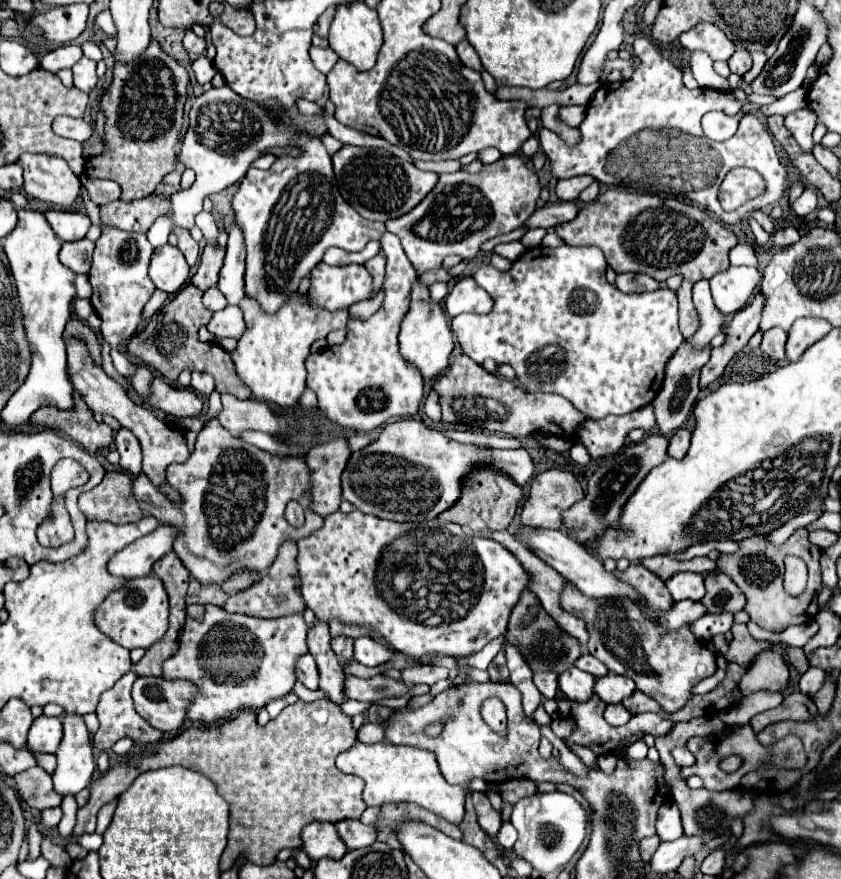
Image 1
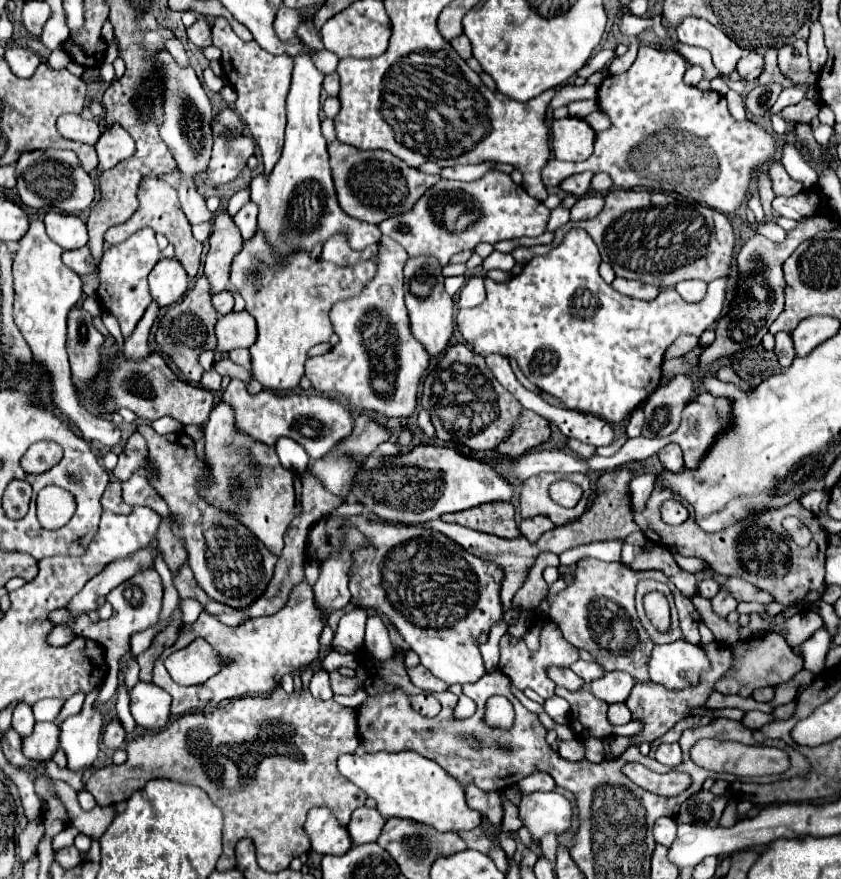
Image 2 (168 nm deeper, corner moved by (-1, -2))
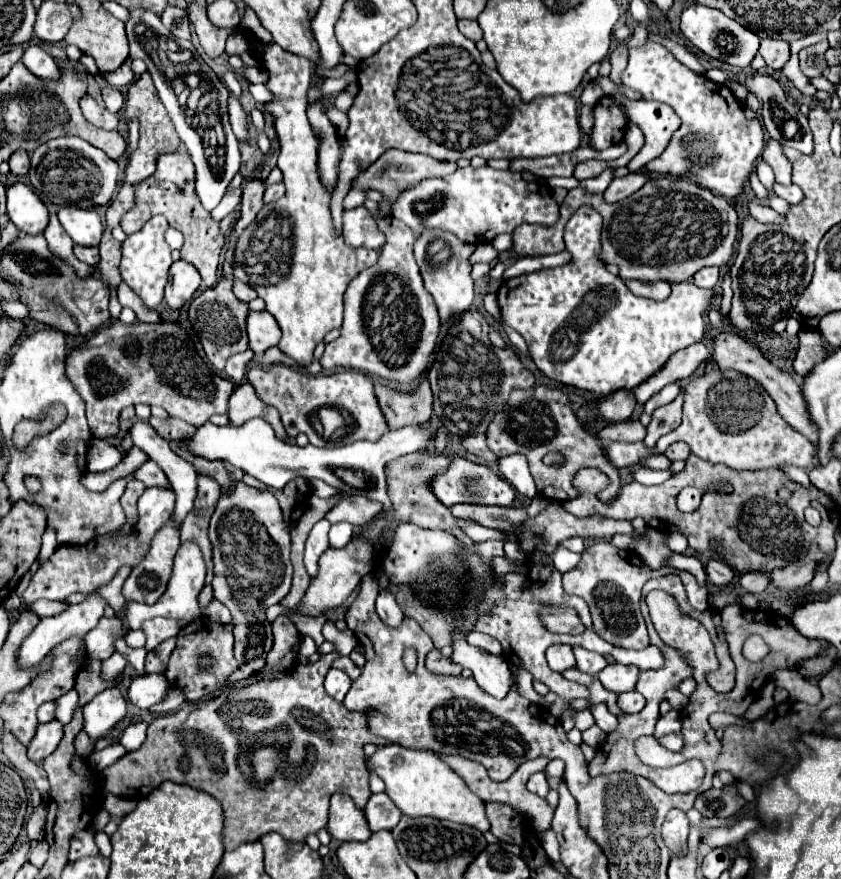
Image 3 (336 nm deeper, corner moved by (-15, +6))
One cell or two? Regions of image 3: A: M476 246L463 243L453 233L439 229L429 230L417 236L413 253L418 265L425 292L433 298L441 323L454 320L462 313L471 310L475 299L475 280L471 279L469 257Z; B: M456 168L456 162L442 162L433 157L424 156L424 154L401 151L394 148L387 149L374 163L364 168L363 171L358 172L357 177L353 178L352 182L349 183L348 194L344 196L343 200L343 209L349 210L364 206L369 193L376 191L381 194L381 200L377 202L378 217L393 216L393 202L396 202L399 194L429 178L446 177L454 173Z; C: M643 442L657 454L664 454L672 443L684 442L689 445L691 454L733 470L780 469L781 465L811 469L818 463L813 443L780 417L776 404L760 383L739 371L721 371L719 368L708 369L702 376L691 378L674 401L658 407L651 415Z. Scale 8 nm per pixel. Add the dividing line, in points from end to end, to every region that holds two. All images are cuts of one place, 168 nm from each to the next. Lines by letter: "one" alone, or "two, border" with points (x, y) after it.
A: one
B: one
C: two, border (682, 388), (683, 407), (680, 423), (676, 428), (662, 435), (655, 443), (653, 449)

